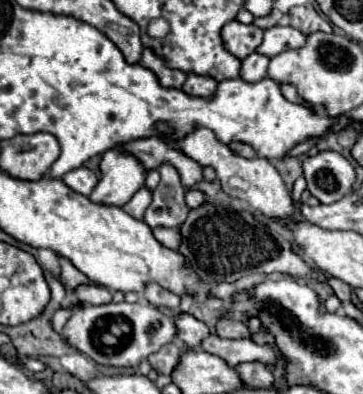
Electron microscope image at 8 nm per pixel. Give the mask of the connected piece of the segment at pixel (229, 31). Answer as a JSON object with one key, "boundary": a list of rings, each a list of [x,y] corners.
{"boundary":[[[233,19],[221,29],[221,39],[229,53],[233,53],[237,59],[245,59],[261,45],[263,29],[255,25],[243,25]]]}

